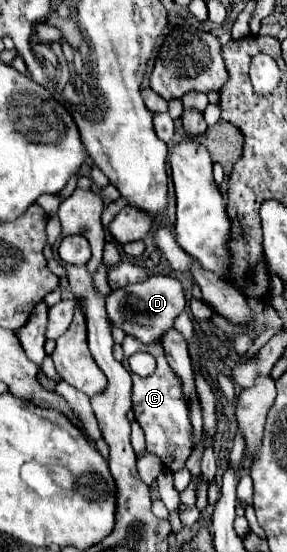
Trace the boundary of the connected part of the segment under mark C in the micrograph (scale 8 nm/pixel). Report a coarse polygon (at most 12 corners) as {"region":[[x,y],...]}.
{"region":[[123,340],[125,360],[149,352],[151,376],[133,374],[133,412],[147,450],[167,470],[185,466],[191,444],[181,382],[161,344]]}

